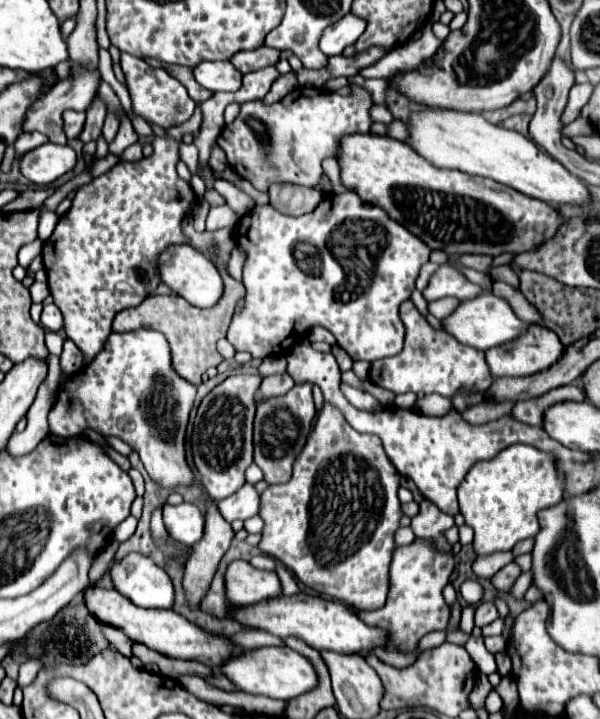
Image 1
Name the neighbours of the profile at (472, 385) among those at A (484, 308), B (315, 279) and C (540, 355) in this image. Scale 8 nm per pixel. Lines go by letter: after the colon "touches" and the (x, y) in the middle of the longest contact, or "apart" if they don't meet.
A: touches (462, 342)
B: touches (404, 334)
C: touches (487, 365)

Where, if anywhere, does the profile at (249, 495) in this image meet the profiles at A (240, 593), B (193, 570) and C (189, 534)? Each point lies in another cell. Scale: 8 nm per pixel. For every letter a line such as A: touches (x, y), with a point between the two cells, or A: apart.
A: apart
B: touches (221, 514)
C: apart

